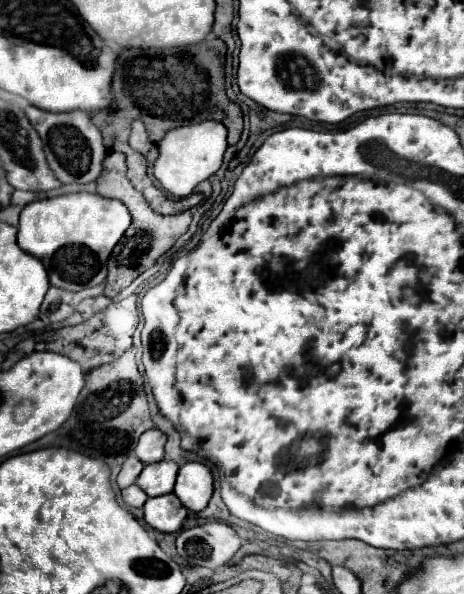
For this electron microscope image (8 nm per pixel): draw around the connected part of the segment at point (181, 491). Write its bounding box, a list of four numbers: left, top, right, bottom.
[174,462,212,514]

